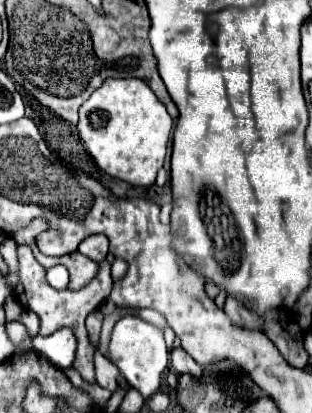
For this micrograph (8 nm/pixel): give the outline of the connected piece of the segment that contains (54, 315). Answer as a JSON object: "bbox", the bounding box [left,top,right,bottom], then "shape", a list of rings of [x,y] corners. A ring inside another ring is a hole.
{"bbox":[18,245,112,383],"shape":[[[18,245],[18,261],[20,261],[20,291],[18,291],[18,301],[32,313],[36,313],[40,317],[40,335],[52,335],[54,331],[58,331],[58,327],[70,327],[74,329],[76,337],[78,337],[78,365],[74,365],[84,381],[94,383],[94,365],[92,365],[92,355],[94,349],[88,341],[88,333],[84,327],[84,319],[88,317],[88,313],[92,313],[94,309],[98,309],[110,295],[112,291],[112,277],[110,277],[110,263],[104,259],[100,261],[100,269],[96,273],[96,277],[84,285],[78,291],[58,291],[54,287],[50,287],[46,283],[46,271],[42,265],[38,265],[38,261],[32,255],[32,249],[26,249],[26,245]]]}

